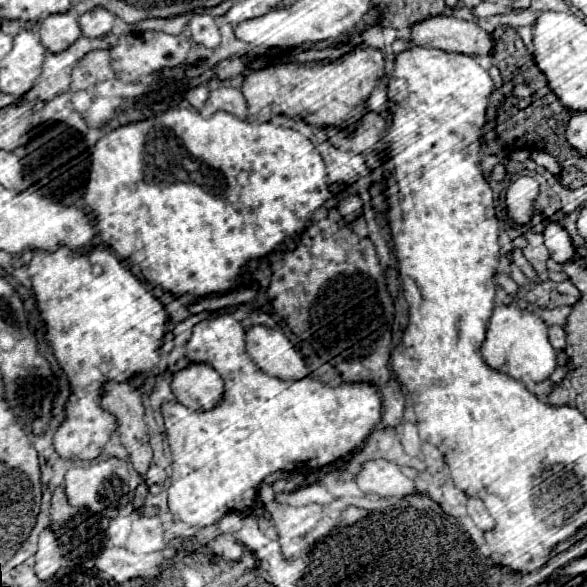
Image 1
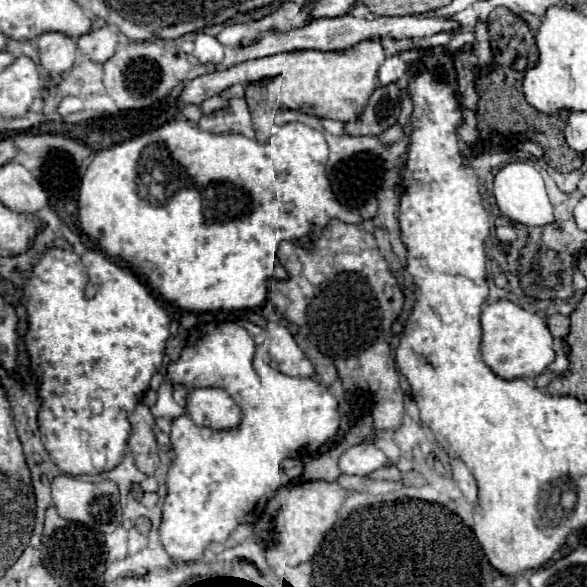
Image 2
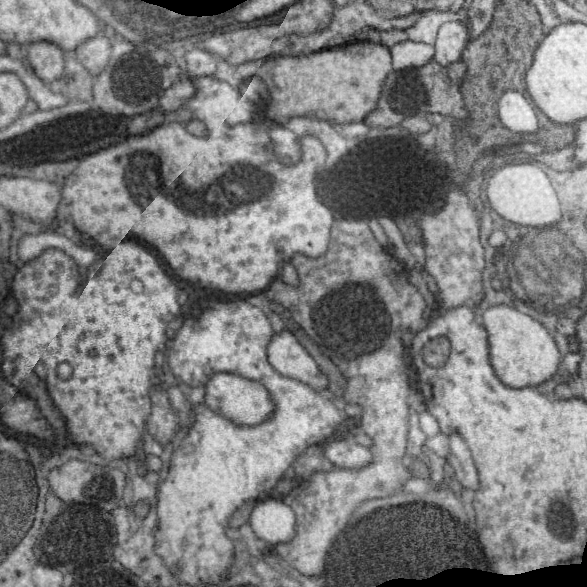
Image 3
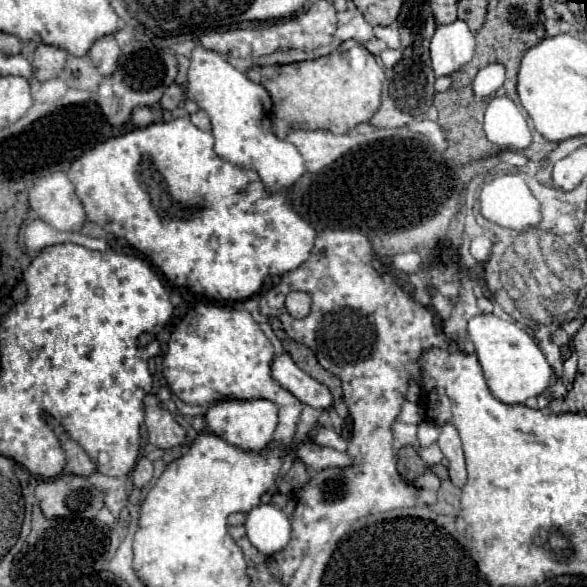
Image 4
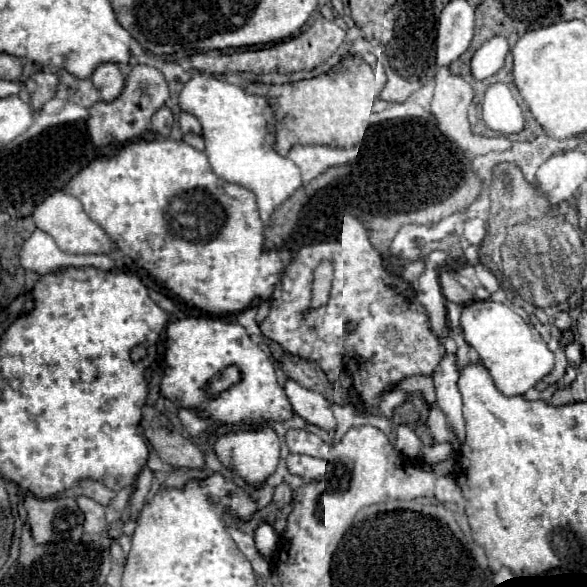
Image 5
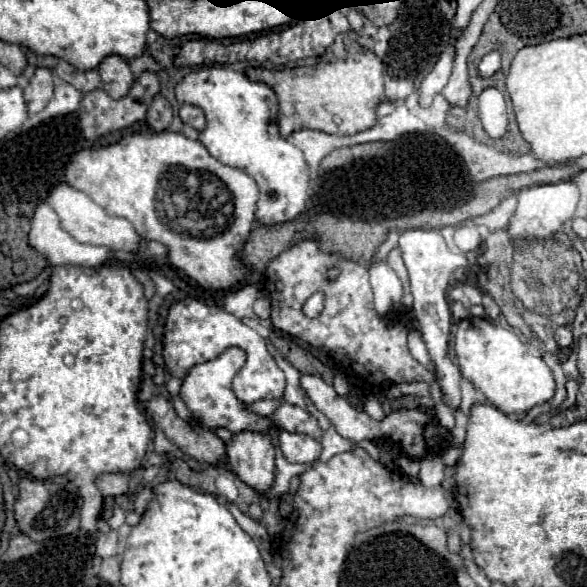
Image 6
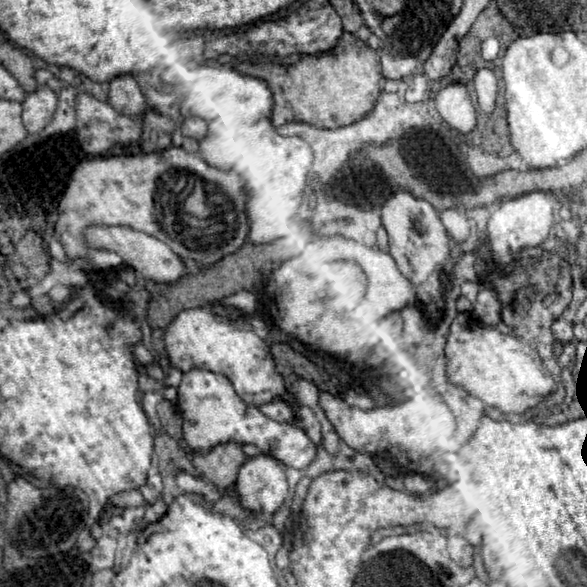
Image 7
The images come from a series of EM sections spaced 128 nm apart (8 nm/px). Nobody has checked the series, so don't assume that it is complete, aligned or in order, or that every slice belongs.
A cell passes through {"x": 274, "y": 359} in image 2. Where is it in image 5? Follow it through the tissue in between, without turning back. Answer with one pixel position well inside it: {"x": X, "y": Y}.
{"x": 310, "y": 405}

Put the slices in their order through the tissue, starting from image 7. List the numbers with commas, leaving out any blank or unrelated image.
7, 6, 5, 4, 3, 2, 1

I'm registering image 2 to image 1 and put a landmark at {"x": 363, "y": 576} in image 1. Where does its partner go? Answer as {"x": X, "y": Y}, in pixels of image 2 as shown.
{"x": 363, "y": 565}

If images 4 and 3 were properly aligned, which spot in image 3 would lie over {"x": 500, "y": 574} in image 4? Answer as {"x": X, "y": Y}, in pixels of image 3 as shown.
{"x": 507, "y": 564}

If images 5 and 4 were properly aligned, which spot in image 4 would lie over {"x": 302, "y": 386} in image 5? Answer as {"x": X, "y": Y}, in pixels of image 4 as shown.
{"x": 304, "y": 371}

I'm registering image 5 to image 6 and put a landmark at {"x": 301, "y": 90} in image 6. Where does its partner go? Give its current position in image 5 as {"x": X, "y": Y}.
{"x": 299, "y": 105}

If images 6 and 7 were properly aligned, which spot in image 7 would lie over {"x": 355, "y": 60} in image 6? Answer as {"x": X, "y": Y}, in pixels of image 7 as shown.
{"x": 350, "y": 53}

